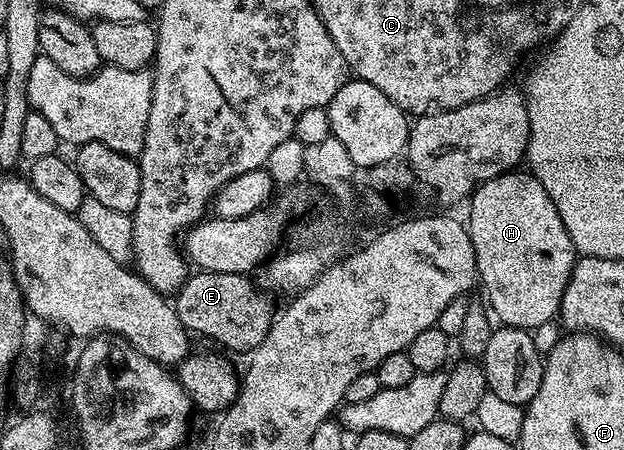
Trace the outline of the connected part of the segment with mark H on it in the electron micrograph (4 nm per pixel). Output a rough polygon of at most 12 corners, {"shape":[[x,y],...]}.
{"shape":[[534,175],[481,183],[468,206],[493,318],[561,312],[572,237]]}

